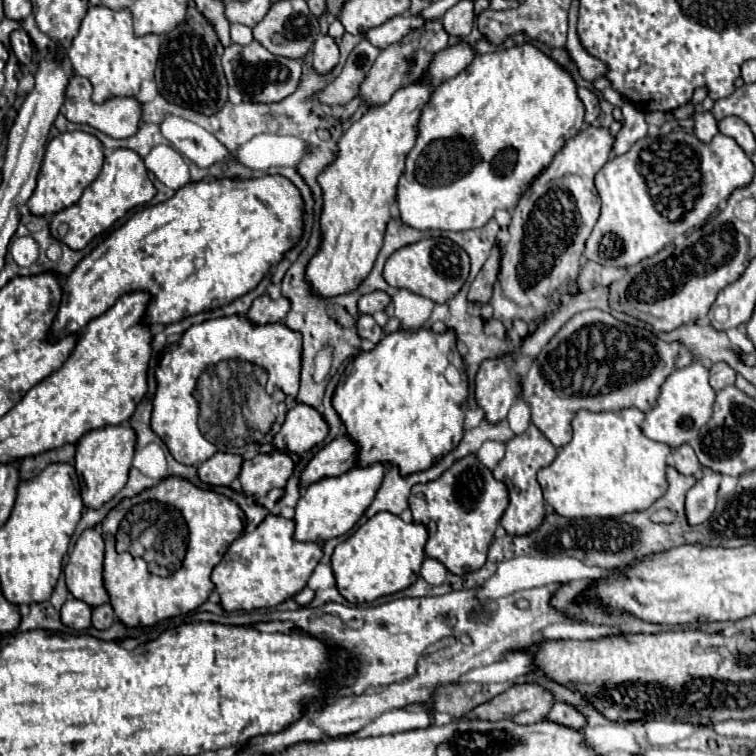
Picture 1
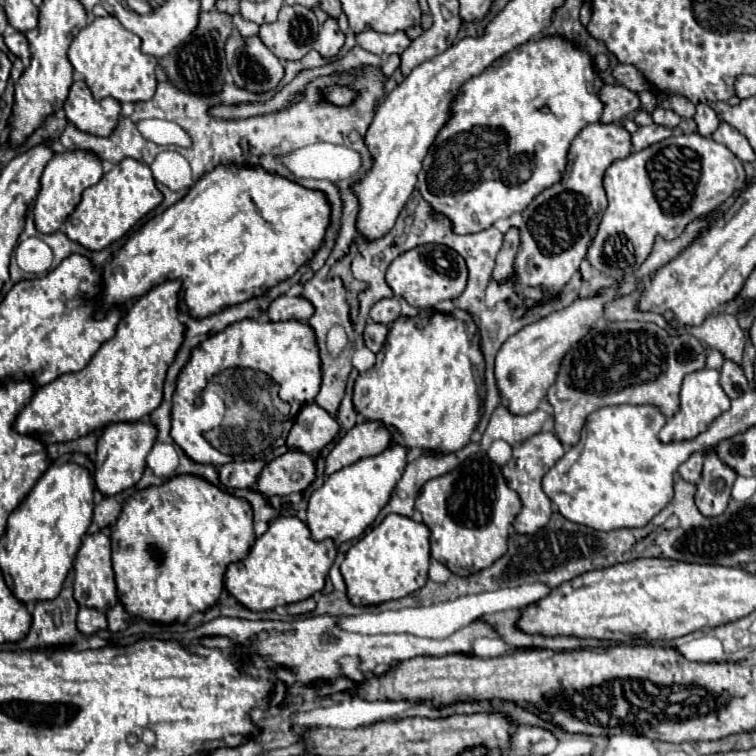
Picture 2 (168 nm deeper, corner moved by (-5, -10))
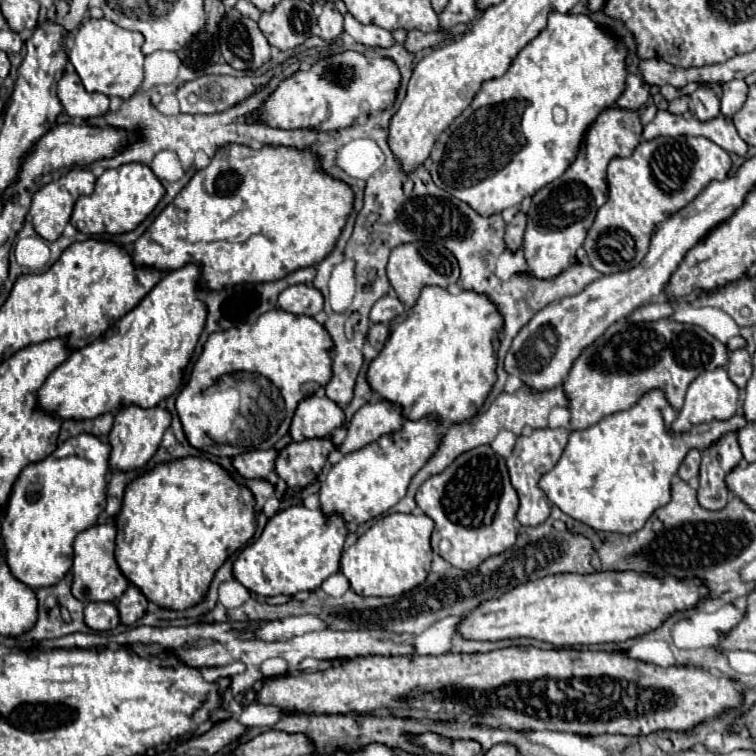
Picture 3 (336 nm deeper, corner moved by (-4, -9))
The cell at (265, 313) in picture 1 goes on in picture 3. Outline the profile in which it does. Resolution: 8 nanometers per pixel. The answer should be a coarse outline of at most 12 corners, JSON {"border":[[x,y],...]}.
{"border":[[289,286],[277,304],[291,314],[315,316],[323,296],[313,286]]}

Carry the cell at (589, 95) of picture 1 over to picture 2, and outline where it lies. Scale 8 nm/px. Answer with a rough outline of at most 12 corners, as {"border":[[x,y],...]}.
{"border":[[614,83],[600,89],[602,123],[640,109],[638,93]]}

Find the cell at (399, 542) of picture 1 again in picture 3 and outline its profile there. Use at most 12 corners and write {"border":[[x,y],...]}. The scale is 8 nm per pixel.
{"border":[[387,514],[343,552],[359,596],[425,582],[433,520]]}

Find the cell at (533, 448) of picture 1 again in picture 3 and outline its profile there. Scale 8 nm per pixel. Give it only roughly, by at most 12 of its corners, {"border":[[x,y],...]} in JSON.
{"border":[[569,430],[519,436],[507,458],[521,506],[517,520],[539,526],[549,500],[537,486],[561,458]]}

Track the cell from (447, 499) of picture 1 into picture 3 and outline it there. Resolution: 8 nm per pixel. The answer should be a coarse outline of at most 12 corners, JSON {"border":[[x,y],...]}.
{"border":[[491,446],[427,478],[415,502],[459,570],[511,548],[519,498]]}

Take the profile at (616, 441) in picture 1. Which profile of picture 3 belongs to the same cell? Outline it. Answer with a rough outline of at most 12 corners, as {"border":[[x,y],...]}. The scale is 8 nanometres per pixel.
{"border":[[661,390],[571,432],[539,488],[567,516],[633,534],[685,454],[745,414],[669,430]]}

